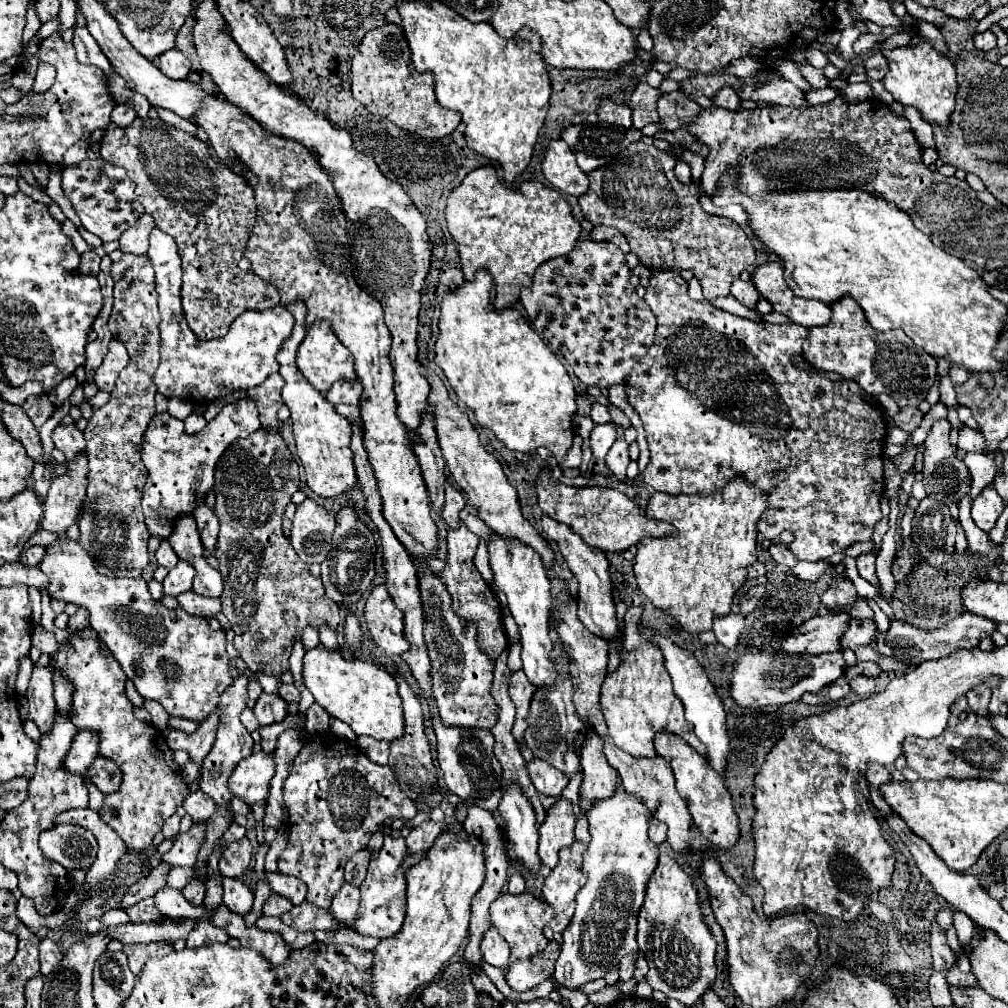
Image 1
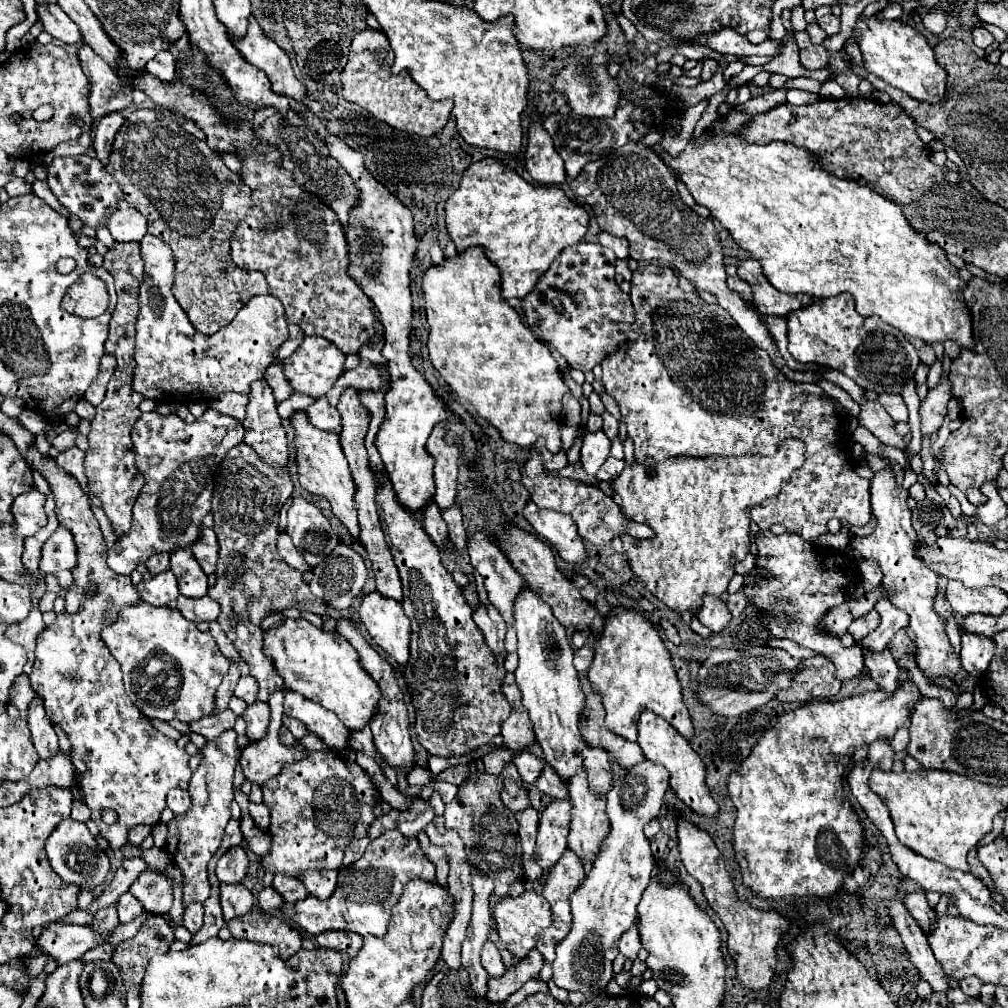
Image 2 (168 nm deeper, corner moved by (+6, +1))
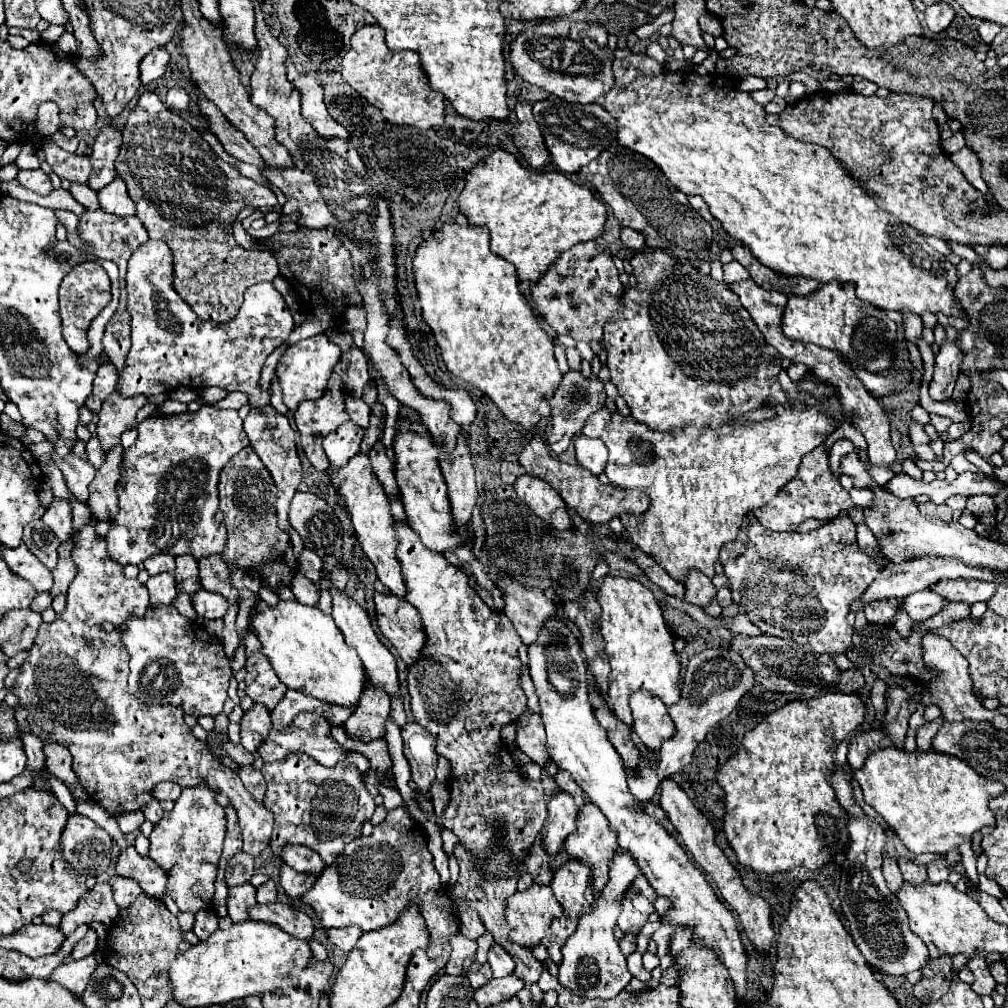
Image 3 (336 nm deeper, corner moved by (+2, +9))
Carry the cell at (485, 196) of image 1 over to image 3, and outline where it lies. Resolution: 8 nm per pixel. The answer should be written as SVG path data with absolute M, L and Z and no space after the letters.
M497 149L487 159L475 163L475 167L467 173L465 187L457 197L459 211L467 217L473 227L487 227L491 233L491 251L511 263L515 263L519 281L535 283L551 263L569 247L581 241L597 239L603 233L605 223L605 205L593 195L589 187L577 185L569 181L563 173L557 171L531 171L525 169L511 153Z

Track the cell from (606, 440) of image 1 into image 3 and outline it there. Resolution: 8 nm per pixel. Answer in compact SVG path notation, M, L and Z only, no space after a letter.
M579 435L575 439L575 455L577 455L579 465L589 469L593 475L603 473L603 467L607 463L607 447L601 439Z

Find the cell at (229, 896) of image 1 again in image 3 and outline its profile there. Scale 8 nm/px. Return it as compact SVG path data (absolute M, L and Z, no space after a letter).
M251 883L229 887L227 909L229 909L229 917L233 923L247 921L249 919L247 909L253 905L257 905L257 901L255 901L255 887Z

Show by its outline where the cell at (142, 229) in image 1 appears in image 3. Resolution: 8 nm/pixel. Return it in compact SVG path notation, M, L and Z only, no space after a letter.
M115 177L107 187L103 187L103 191L99 191L99 203L101 209L111 215L119 215L119 217L137 215L135 203L127 195L127 187L119 177Z

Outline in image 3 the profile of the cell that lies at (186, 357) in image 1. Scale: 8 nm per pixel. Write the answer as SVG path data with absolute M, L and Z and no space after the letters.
M149 239L143 243L129 259L127 269L127 309L131 313L131 351L127 355L127 367L119 377L119 391L127 397L131 395L157 395L173 393L177 387L221 387L225 391L243 391L249 395L251 407L263 407L269 403L269 393L261 391L259 375L265 359L287 341L289 333L295 329L293 317L283 295L273 287L273 283L255 283L245 291L245 301L235 319L219 325L201 321L191 307L173 289L173 255L165 241Z

